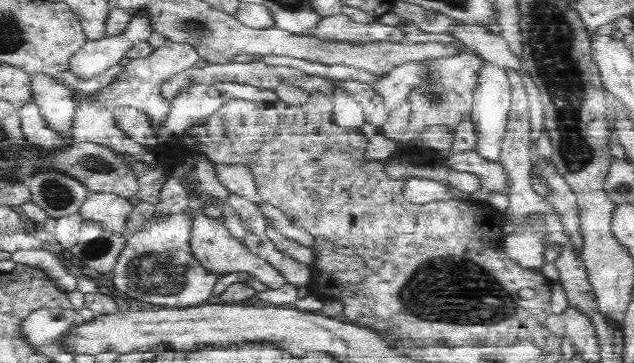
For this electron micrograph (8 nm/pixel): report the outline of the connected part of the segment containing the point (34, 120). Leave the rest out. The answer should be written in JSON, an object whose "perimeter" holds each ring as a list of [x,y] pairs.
{"perimeter":[[[26,101],[18,109],[18,117],[21,119],[21,130],[24,131],[28,142],[36,145],[44,145],[44,148],[52,148],[53,145],[64,145],[64,141],[69,136],[62,135],[54,130],[50,130],[44,120],[42,114],[34,101]]]}

